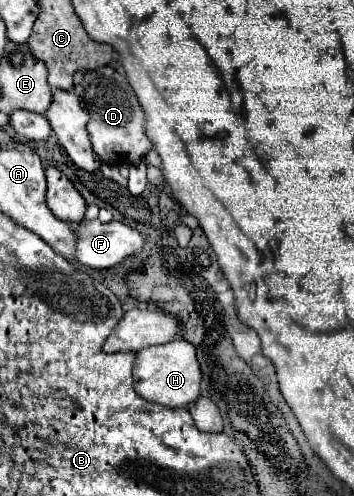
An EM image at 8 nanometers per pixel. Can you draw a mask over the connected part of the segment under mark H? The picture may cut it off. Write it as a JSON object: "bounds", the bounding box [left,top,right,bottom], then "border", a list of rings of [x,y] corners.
{"bounds":[132,338,202,408],"border":[[[176,338],[162,346],[150,346],[138,350],[132,368],[132,378],[134,378],[136,394],[140,394],[148,402],[162,404],[168,408],[184,408],[200,396],[198,388],[202,382],[202,372],[196,360],[196,350],[184,338]]]}

